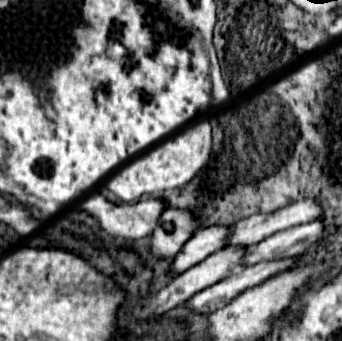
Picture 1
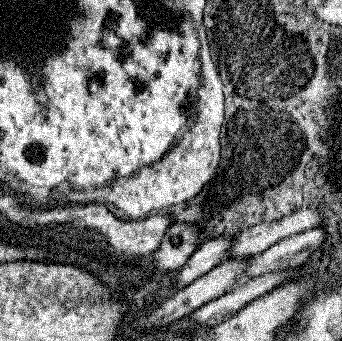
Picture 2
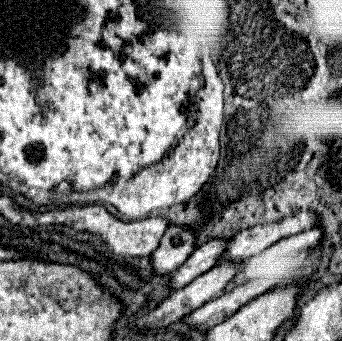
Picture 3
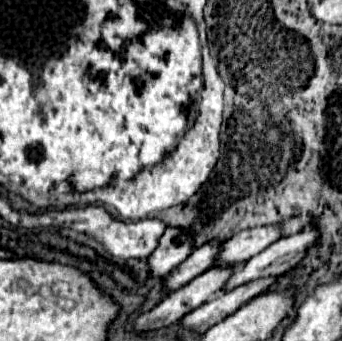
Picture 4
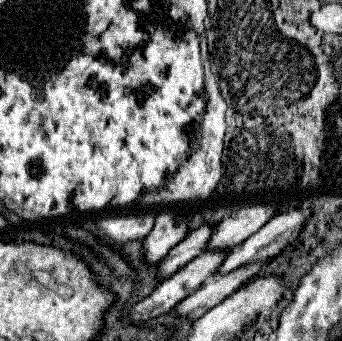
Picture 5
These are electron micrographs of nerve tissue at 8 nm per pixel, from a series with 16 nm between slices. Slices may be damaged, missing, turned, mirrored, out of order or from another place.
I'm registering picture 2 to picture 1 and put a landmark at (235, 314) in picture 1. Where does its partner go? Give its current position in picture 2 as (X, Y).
(242, 326)

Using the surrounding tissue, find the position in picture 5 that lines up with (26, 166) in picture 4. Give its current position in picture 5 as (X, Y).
(27, 183)

